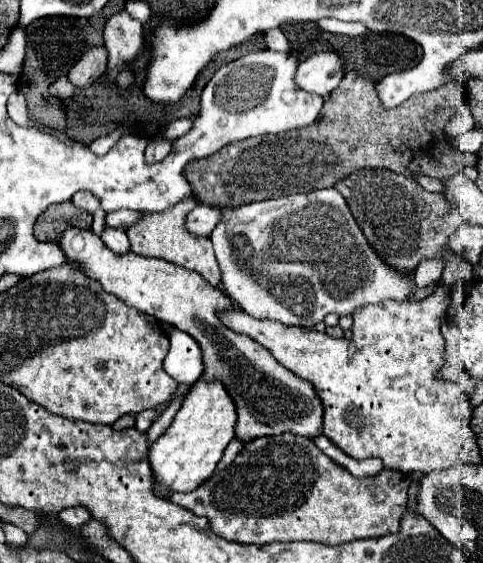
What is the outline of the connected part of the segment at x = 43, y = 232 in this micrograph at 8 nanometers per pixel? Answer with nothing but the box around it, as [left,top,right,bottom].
[35,203,91,241]

